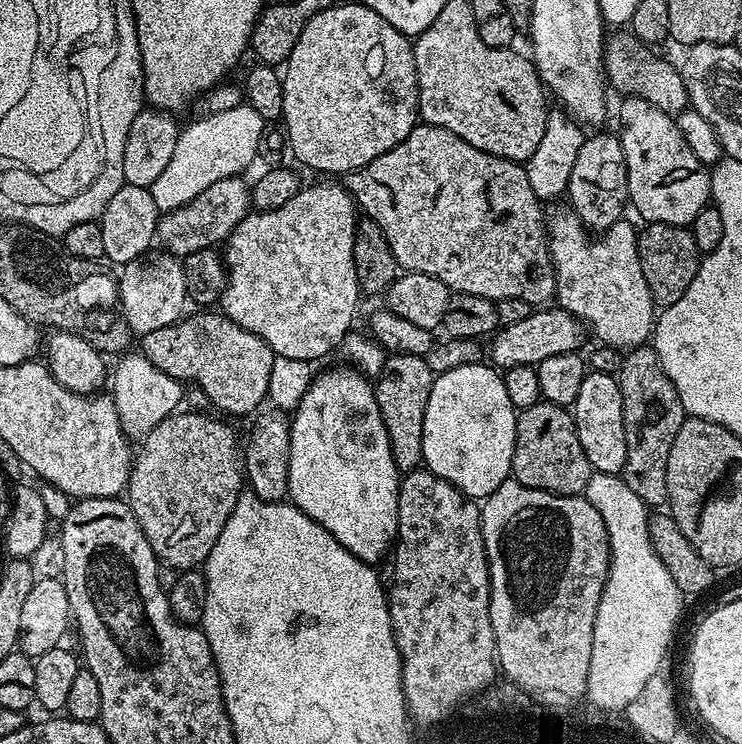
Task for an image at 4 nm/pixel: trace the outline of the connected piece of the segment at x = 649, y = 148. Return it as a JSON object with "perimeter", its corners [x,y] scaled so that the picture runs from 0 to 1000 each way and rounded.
{"perimeter":[[[841,129],[837,136],[833,181],[838,207],[844,207],[849,274],[873,301],[931,302],[933,294],[957,274],[956,227],[930,202],[915,165],[899,151],[858,129]]]}

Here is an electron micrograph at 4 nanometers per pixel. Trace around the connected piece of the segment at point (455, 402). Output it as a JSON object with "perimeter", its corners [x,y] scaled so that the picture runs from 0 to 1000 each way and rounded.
{"perimeter":[[[648,487],[601,497],[584,509],[580,540],[574,540],[574,567],[569,567],[570,628],[606,648],[625,667],[656,669],[690,638],[697,558],[697,548],[682,531],[678,504],[667,493]]]}

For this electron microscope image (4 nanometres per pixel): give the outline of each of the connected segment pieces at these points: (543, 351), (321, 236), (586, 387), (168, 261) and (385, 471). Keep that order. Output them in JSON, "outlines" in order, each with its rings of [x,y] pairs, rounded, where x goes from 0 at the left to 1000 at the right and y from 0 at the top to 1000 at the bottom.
{"outlines":[[[[733,411],[718,417],[704,433],[681,435],[662,453],[663,484],[670,496],[683,497],[705,489],[725,491],[736,481],[747,481],[747,476],[768,476],[782,473],[782,461],[790,452],[790,441],[778,425],[771,425],[761,414]]],[[[462,246],[458,247],[420,247],[416,253],[414,249],[406,251],[404,258],[396,261],[391,272],[385,272],[385,277],[375,277],[375,282],[337,284],[329,296],[321,298],[319,306],[309,315],[301,329],[299,343],[307,358],[307,383],[299,399],[299,418],[315,434],[326,438],[326,444],[337,444],[337,449],[348,449],[348,454],[353,454],[353,460],[364,465],[371,478],[426,487],[434,483],[446,468],[457,469],[465,453],[470,450],[469,440],[473,438],[474,429],[480,425],[480,407],[488,402],[482,368],[477,363],[477,320],[482,300],[482,274],[476,259]]],[[[794,499],[779,524],[774,563],[779,594],[784,594],[784,605],[799,630],[805,634],[840,636],[844,621],[844,573],[838,562],[834,509],[829,504]]],[[[210,337],[166,356],[158,372],[160,413],[174,445],[183,452],[236,435],[247,426],[248,411],[253,409],[247,351],[225,337]]],[[[476,492],[447,495],[443,500],[434,501],[433,505],[430,501],[412,524],[412,530],[407,531],[404,543],[392,555],[391,566],[391,616],[387,671],[398,677],[399,681],[408,685],[418,696],[423,696],[423,702],[429,702],[435,710],[445,712],[445,718],[450,718],[450,723],[456,723],[456,728],[461,728],[461,734],[466,734],[466,739],[472,739],[472,745],[488,750],[496,758],[505,759],[508,757],[507,753],[516,750],[518,741],[522,737],[524,741],[530,735],[534,723],[534,708],[536,707],[536,695],[534,695],[536,691],[536,669],[534,665],[539,663],[542,637],[531,626],[531,610],[526,610],[526,589],[520,583],[520,573],[515,567],[515,556],[509,551],[507,523],[503,512]]]]}

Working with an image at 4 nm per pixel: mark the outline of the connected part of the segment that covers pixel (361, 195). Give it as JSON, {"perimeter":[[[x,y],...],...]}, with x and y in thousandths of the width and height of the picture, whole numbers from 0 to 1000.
{"perimeter":[[[566,164],[553,175],[553,180],[547,180],[547,185],[536,198],[520,202],[520,207],[495,220],[489,228],[468,233],[466,247],[470,254],[477,255],[481,270],[489,272],[491,267],[496,267],[492,274],[488,274],[489,289],[515,298],[520,325],[526,325],[526,336],[531,336],[535,356],[544,366],[580,368],[580,374],[590,374],[590,379],[600,382],[611,394],[644,395],[664,406],[677,401],[704,401],[718,411],[733,411],[748,399],[749,370],[744,356],[744,343],[739,335],[736,285],[728,281],[729,265],[714,253],[710,228],[705,219],[655,207],[644,202],[644,196],[633,196],[633,191],[617,185],[617,180],[606,180],[606,175]]]}

